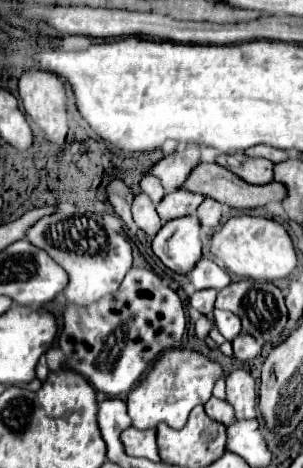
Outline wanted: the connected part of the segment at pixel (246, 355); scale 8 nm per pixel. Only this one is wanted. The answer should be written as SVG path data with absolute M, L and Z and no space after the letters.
M240 333L238 337L234 337L232 341L232 347L234 347L234 357L242 359L242 361L250 361L254 357L260 355L260 345L254 341L254 337L246 335L246 333Z

